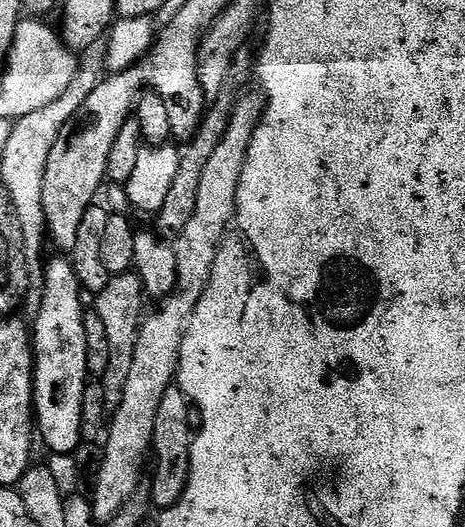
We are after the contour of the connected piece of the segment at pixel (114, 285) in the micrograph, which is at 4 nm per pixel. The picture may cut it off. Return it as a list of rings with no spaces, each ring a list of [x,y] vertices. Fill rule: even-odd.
[[[135,272],[114,275],[111,283],[94,299],[93,308],[105,323],[105,332],[109,335],[109,368],[101,379],[101,384],[107,390],[107,398],[112,407],[117,408],[123,403],[125,382],[129,380],[129,372],[133,368],[133,356],[139,339],[139,328],[143,324],[145,309],[144,284]]]

